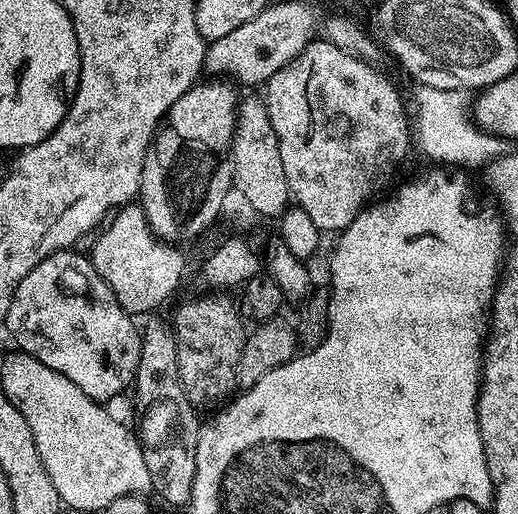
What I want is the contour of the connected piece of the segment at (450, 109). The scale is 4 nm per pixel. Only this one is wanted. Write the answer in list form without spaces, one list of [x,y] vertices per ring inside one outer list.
[[[420,86],[416,94],[414,110],[414,136],[420,140],[423,152],[444,166],[480,166],[495,159],[501,153],[501,139],[484,133],[469,118],[464,102],[454,90],[439,90]]]

